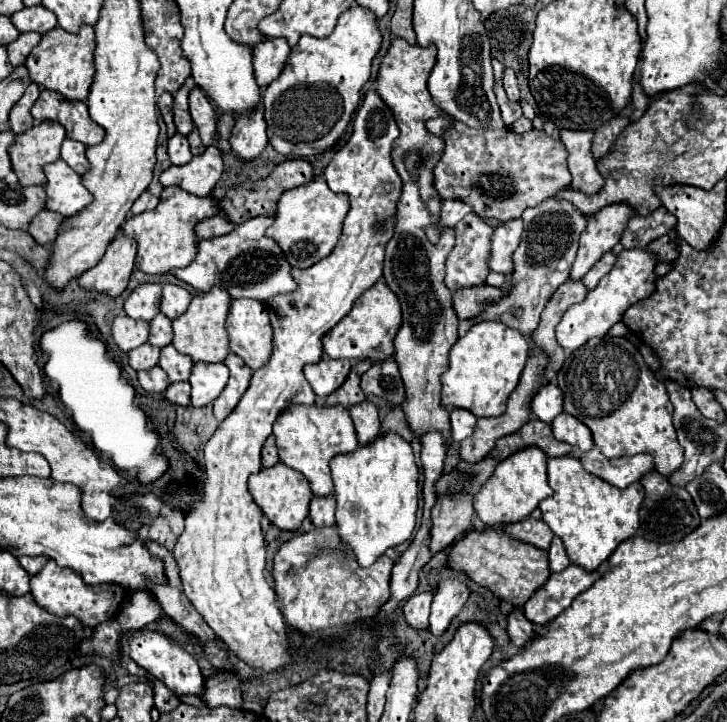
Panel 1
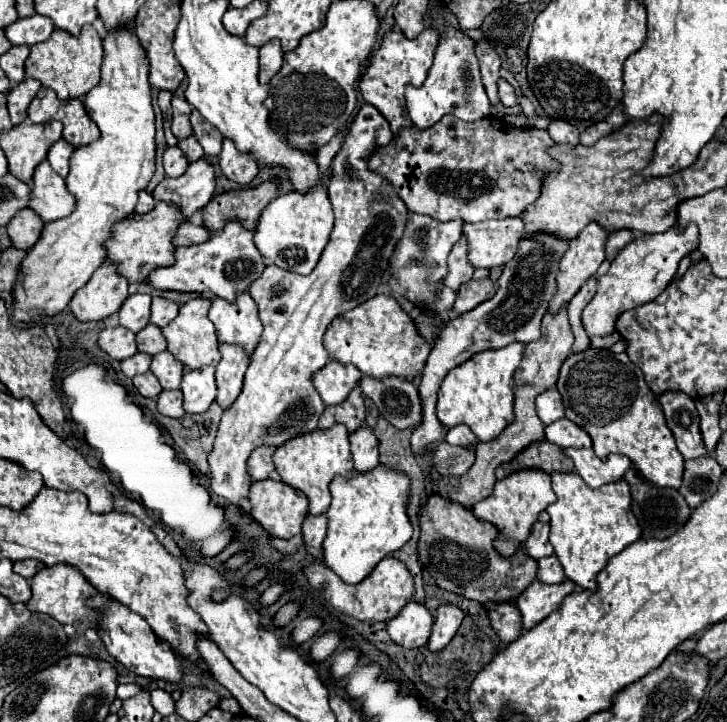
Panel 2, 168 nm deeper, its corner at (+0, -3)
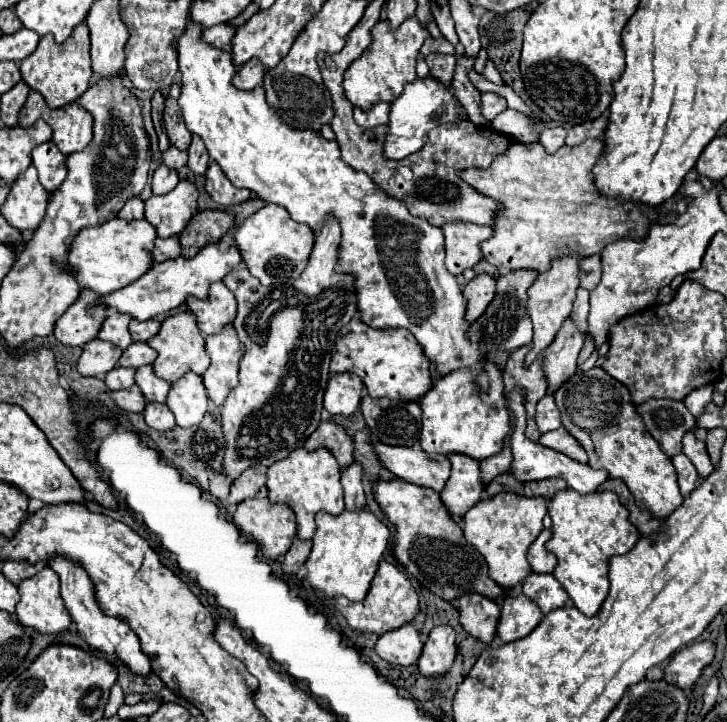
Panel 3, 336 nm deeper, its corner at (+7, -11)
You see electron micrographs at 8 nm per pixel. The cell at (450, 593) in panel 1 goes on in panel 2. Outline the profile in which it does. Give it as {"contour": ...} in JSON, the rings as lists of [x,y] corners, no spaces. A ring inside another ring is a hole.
{"contour":[[[441,604],[435,612],[435,622],[433,622],[433,632],[429,636],[429,648],[431,650],[441,650],[449,644],[449,640],[455,636],[461,620],[463,620],[463,610],[457,604]]]}

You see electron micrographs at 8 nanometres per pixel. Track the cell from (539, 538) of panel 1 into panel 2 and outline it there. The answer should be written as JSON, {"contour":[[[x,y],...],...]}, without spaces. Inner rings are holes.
{"contour":[[[535,522],[533,528],[531,528],[531,532],[529,532],[529,538],[525,540],[523,546],[525,546],[527,554],[533,556],[535,560],[551,556],[553,554],[553,546],[549,542],[549,524]]]}

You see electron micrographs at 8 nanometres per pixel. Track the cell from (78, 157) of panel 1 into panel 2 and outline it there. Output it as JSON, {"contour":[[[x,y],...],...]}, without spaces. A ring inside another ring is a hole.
{"contour":[[[59,140],[59,142],[55,142],[55,144],[51,146],[51,150],[49,150],[49,154],[47,154],[47,160],[51,162],[53,170],[55,170],[59,176],[63,176],[63,178],[69,174],[69,158],[71,158],[73,150],[75,150],[75,148],[73,148],[69,142]]]}

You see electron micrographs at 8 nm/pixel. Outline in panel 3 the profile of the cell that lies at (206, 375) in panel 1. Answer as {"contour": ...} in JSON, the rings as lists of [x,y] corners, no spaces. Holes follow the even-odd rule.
{"contour":[[[188,372],[178,382],[170,386],[168,400],[170,412],[176,416],[176,424],[182,428],[200,424],[202,416],[206,414],[206,388],[202,384],[202,376]]]}

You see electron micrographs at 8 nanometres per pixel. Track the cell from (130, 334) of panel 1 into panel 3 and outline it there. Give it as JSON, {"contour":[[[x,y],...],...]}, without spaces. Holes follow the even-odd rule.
{"contour":[[[98,338],[84,344],[82,350],[84,352],[78,358],[78,372],[82,376],[94,376],[94,378],[102,378],[106,372],[116,368],[116,364],[122,356],[120,348],[116,348],[110,342],[98,340]]]}

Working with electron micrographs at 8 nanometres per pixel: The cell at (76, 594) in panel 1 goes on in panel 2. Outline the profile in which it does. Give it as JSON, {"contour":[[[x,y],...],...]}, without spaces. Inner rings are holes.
{"contour":[[[19,560],[13,564],[13,570],[23,576],[23,578],[31,578],[31,590],[33,590],[33,596],[29,598],[27,602],[27,608],[31,612],[45,612],[49,616],[53,616],[55,620],[63,622],[63,624],[69,624],[73,626],[79,634],[83,634],[87,628],[99,628],[99,618],[101,618],[101,612],[95,610],[95,608],[89,608],[87,606],[87,600],[95,594],[99,594],[85,578],[83,574],[69,566],[69,564],[55,564],[55,566],[45,566],[43,562],[39,560]]]}

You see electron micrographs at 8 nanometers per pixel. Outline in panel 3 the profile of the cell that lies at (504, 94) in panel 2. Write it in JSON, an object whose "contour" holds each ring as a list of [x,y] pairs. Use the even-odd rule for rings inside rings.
{"contour":[[[486,92],[480,96],[480,108],[482,108],[482,116],[492,122],[500,112],[506,110],[506,100],[498,94],[492,94],[492,92]]]}

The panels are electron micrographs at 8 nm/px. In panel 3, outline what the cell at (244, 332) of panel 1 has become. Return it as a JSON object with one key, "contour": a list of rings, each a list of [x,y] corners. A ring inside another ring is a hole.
{"contour":[[[222,282],[208,288],[208,298],[188,298],[186,306],[190,312],[194,312],[198,328],[204,336],[220,332],[236,316],[236,300]]]}

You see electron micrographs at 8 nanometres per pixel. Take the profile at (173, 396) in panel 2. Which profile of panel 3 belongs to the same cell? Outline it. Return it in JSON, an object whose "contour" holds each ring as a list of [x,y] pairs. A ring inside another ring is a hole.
{"contour":[[[148,402],[144,408],[144,418],[146,418],[146,424],[158,432],[166,432],[166,430],[172,430],[176,426],[174,416],[166,404]]]}

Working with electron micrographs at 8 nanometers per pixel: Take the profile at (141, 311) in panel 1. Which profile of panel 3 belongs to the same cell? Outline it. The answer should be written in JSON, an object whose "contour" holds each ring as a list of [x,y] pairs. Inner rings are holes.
{"contour":[[[108,312],[98,338],[100,340],[108,340],[112,344],[116,344],[118,348],[128,348],[128,344],[132,344],[132,336],[128,332],[128,324],[130,324],[130,316],[126,314],[118,314],[118,312]]]}

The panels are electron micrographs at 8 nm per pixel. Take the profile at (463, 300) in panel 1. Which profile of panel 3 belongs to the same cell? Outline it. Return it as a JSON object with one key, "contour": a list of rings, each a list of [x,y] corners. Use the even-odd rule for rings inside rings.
{"contour":[[[478,274],[476,278],[472,278],[466,284],[464,296],[468,300],[466,320],[474,322],[476,318],[480,318],[484,314],[488,304],[494,300],[494,296],[496,296],[496,278],[490,276],[490,274]]]}

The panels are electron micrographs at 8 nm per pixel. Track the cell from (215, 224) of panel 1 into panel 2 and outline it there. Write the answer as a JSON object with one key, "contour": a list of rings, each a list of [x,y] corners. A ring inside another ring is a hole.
{"contour":[[[183,222],[177,228],[175,234],[175,246],[191,246],[191,244],[201,244],[203,240],[211,238],[211,232],[207,232],[207,228],[203,226],[193,226],[189,222]]]}

